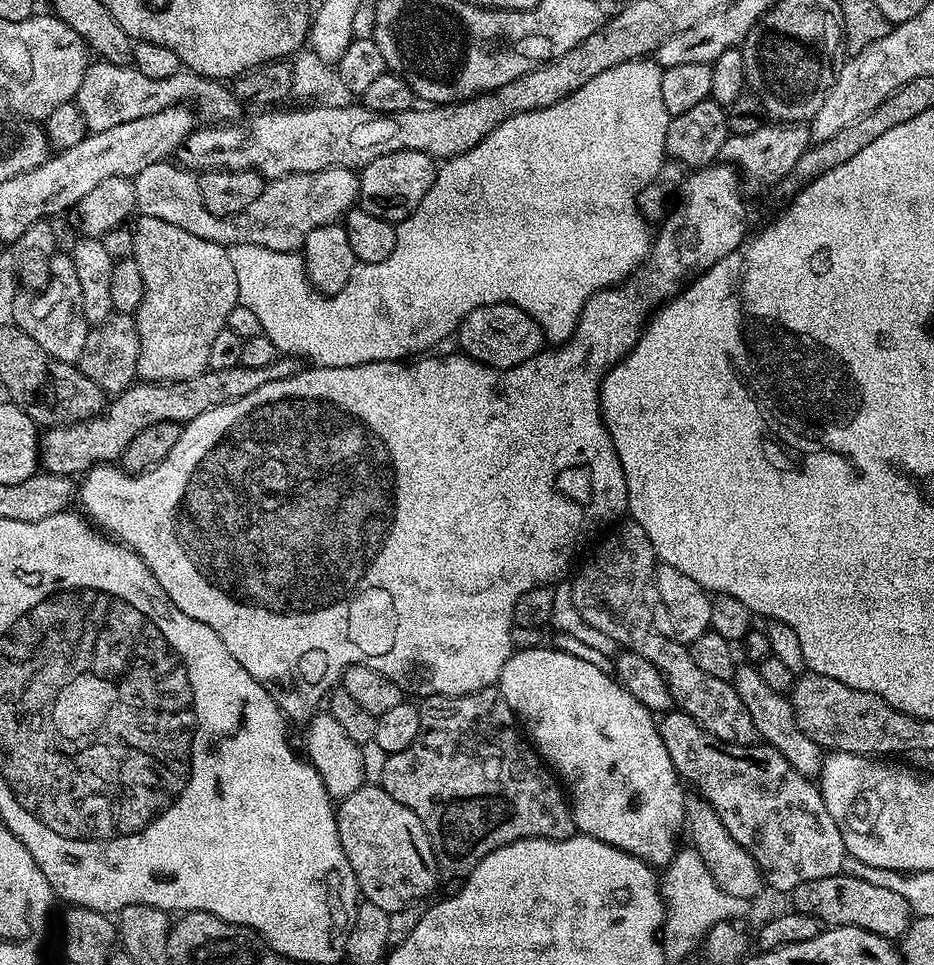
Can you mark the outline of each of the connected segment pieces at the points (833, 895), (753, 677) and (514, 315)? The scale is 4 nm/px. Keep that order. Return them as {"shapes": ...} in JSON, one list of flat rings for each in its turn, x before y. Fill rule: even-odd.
{"shapes":[[[843,874,802,882,802,886,792,889,790,899,792,899,791,907,795,911,813,916,821,925,834,928,858,926,862,930,882,934,882,938,893,942,899,941,908,933,908,928,914,919,911,907,901,895,874,886,873,883,864,882,861,878]],[[741,663,737,667,736,673,732,675,730,681,732,689,742,698,742,706,746,706,746,711,750,713,750,718,754,718,754,726,758,730,760,740,769,744,771,748,776,748,794,766,794,770,801,772,803,776,816,778,820,775,822,763,822,749,807,736,802,734,798,722,792,713,791,699,783,692,775,692,770,685,762,678,762,674,756,666]],[[487,304,470,310,460,322,459,351,479,364,488,364,492,368,513,368,545,347,544,331,526,314,513,304]]]}

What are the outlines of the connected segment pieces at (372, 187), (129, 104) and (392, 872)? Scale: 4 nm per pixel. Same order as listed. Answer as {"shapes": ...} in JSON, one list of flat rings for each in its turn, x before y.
{"shapes":[[[402,150,374,158,369,164,363,165,358,172,359,207,383,220,393,222,405,220,420,205,422,198,436,181,437,167,437,161,433,157,414,150]],[[102,59,89,63,84,81,78,86,74,97,88,132,110,130,110,126,122,126,122,122,134,122,134,118,146,118,185,102,191,102,201,117,208,116,204,118,212,122,235,122,242,116,242,105,227,83,187,70,181,70,171,78,146,78,146,74,137,68,127,64,111,64]],[[365,783,335,809,342,850,354,870,359,895,382,910,397,914,411,900,420,900,436,888,436,856,422,822,386,790]]]}

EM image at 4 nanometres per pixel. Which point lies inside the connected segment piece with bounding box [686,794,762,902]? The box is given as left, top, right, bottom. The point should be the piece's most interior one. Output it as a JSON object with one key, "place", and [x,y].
{"place":[730,865]}

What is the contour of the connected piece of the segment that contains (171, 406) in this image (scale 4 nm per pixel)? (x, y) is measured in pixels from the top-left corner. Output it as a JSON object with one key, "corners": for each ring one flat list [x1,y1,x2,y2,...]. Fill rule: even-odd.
{"corners":[[278,358,268,366,247,368,239,364,230,370,206,370,189,380,169,384,137,382,125,392,119,393,113,399,116,401,113,404,111,401,97,416,91,416,82,422,49,427,40,441,40,464,45,472,75,477,87,472,89,468,95,468,97,464,119,461,130,438,134,438,134,434,141,430,146,430,146,426,154,426,154,422,174,422,183,426,198,418,198,414,206,414,206,410,214,406,246,398,246,394,254,394,258,386,266,386,270,382,291,376,297,368,295,359]]}

